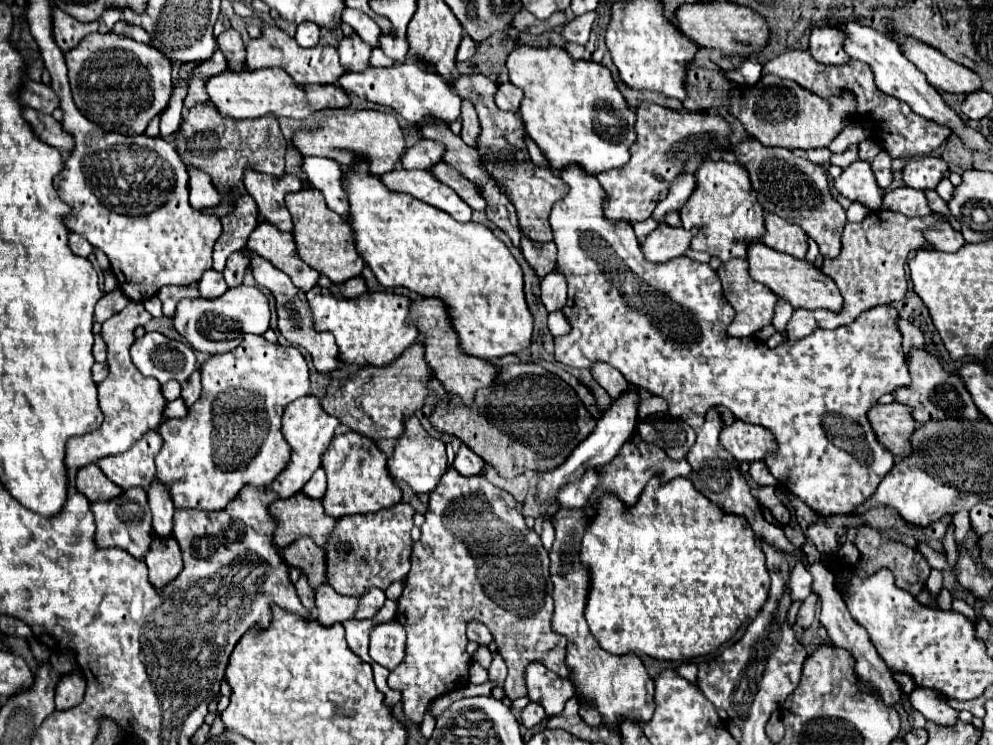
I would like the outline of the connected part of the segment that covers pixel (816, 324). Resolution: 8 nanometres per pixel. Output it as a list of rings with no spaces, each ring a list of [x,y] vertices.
[[[876,211],[870,213],[864,221],[860,223],[846,223],[844,233],[842,233],[842,251],[836,259],[824,259],[822,271],[832,277],[844,297],[844,309],[842,313],[826,313],[826,309],[805,310],[796,309],[793,312],[792,319],[788,321],[786,335],[790,341],[802,339],[810,335],[816,329],[832,330],[840,325],[850,325],[860,313],[866,309],[872,309],[876,305],[900,301],[906,295],[908,283],[904,275],[904,265],[906,257],[910,251],[932,247],[924,239],[924,229],[936,223],[938,217],[930,215],[926,219],[910,219],[902,217],[900,213],[892,211]]]

